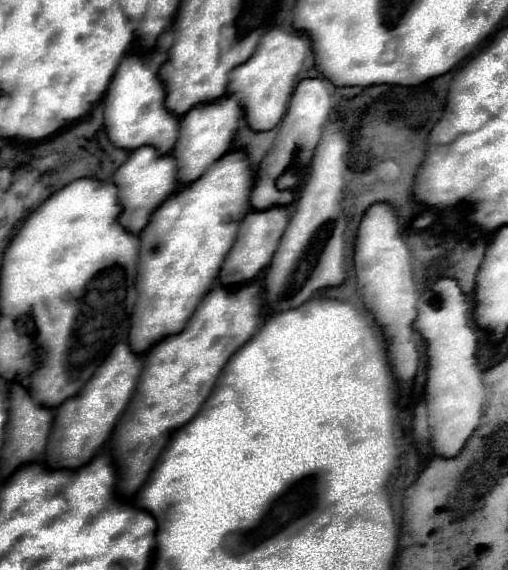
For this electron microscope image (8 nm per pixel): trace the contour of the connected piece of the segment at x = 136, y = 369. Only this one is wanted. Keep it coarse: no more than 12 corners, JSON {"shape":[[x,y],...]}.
{"shape":[[113,346],[55,410],[51,468],[87,464],[111,434],[143,356]]}

